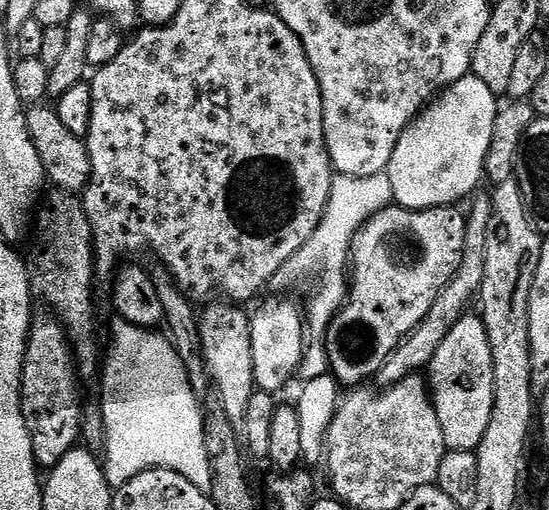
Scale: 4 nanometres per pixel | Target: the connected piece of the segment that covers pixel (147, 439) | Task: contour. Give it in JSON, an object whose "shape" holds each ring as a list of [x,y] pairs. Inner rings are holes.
{"shape":[[[120,325],[115,334],[115,347],[111,350],[111,370],[115,373],[115,395],[111,398],[110,414],[103,419],[105,451],[108,471],[115,470],[113,482],[116,487],[125,485],[133,476],[146,470],[172,470],[185,480],[197,484],[197,488],[210,491],[213,472],[211,457],[203,443],[203,416],[201,402],[193,392],[191,382],[187,379],[179,353],[166,337],[159,332],[144,330],[141,326]]]}

